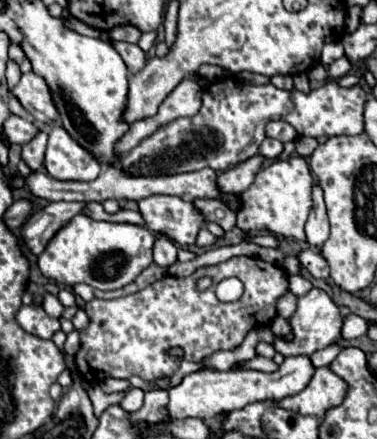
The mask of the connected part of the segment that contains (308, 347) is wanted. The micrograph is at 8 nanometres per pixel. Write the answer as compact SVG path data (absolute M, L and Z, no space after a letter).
M312 289L306 295L298 297L296 311L288 319L292 327L292 339L284 339L280 335L274 335L274 349L282 353L284 357L298 357L298 355L312 355L314 351L320 351L332 343L338 343L342 339L342 317L330 295L322 289Z

